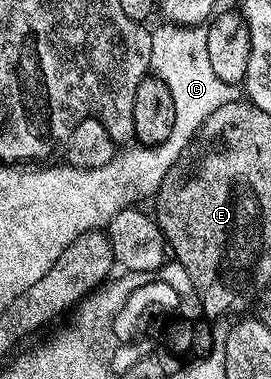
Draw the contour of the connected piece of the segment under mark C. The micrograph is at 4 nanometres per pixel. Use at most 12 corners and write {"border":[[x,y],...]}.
{"border":[[163,22],[149,69],[176,132],[193,133],[241,89],[211,67],[208,31]]}

